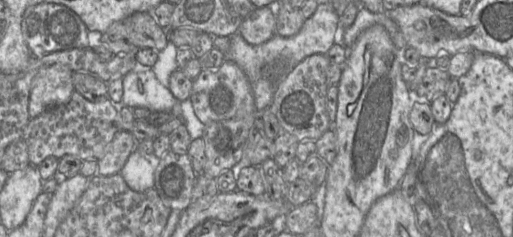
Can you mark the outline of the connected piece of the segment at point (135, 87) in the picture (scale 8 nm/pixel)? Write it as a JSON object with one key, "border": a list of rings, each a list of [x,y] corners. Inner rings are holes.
{"border":[[[137,67],[123,77],[122,104],[181,117],[180,101],[159,82],[150,67]]]}

